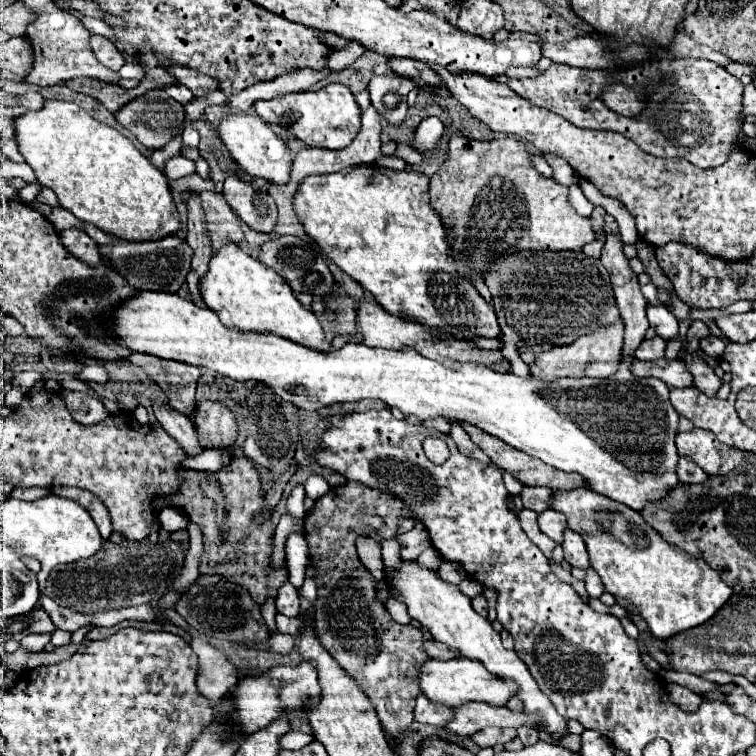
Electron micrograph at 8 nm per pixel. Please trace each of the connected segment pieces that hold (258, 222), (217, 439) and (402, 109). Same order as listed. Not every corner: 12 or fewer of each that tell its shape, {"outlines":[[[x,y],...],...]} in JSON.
{"outlines":[[[238,176],[224,198],[254,232],[274,234],[276,204]],[[200,402],[194,426],[204,448],[230,448],[234,414],[220,402]],[[374,76],[372,106],[394,126],[406,120],[406,96],[404,76]]]}

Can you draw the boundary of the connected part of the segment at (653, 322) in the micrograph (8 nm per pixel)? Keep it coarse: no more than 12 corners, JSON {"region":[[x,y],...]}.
{"region":[[648,306],[650,328],[664,340],[678,336],[678,320],[666,306]]}

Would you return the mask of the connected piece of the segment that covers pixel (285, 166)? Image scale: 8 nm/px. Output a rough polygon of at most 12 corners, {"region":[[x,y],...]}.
{"region":[[226,114],[222,144],[252,176],[288,182],[292,152],[260,116]]}

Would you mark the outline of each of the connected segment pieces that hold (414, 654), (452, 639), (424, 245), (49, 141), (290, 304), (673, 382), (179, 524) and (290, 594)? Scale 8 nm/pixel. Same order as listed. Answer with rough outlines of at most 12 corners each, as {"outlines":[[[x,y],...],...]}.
{"outlines":[[[348,480],[306,514],[318,638],[394,748],[414,722],[422,632],[394,622],[358,536],[398,498]],[[402,562],[392,590],[432,640],[520,686],[524,714],[568,736],[526,664],[454,584]],[[308,176],[306,234],[394,316],[498,338],[430,176]],[[76,102],[14,118],[76,218],[132,242],[180,218],[168,178]],[[224,242],[200,278],[226,326],[330,344],[292,288]],[[634,358],[636,378],[652,376],[670,388],[694,382],[682,360]],[[164,508],[158,522],[168,532],[188,526],[188,518],[176,508]],[[284,582],[276,596],[276,608],[284,616],[300,614],[298,592]]]}

